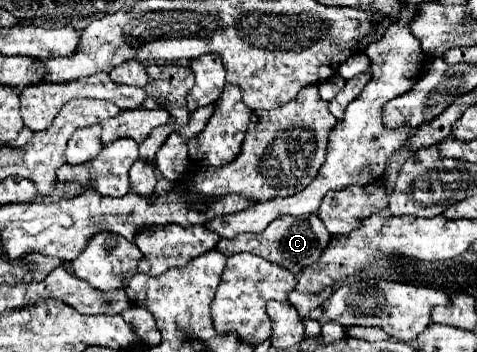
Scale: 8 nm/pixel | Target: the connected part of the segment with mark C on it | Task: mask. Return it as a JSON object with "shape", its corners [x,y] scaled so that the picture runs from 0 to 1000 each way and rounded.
{"shape":[[[593,611],[593,616],[577,622],[577,628],[568,628],[551,662],[505,662],[505,668],[497,668],[488,679],[463,679],[455,707],[472,730],[484,730],[493,719],[518,713],[518,719],[543,724],[551,736],[568,736],[572,747],[593,753],[597,764],[623,776],[631,759],[665,741],[665,724],[673,724],[673,713],[690,690],[690,679],[694,679],[694,662],[681,651],[677,628],[665,611],[644,611],[644,616]]]}

